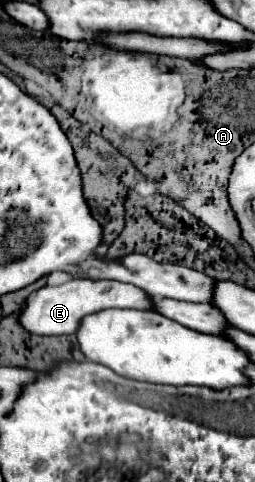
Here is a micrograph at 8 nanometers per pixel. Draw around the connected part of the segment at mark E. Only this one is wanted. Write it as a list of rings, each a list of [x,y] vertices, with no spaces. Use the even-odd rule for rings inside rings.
[[[73,278],[59,286],[43,286],[33,292],[25,308],[21,312],[19,322],[25,330],[41,336],[59,336],[59,334],[75,334],[81,326],[81,320],[89,314],[109,310],[109,308],[135,308],[135,310],[153,310],[153,300],[145,290],[137,286],[129,286],[117,280],[89,280],[89,278]]]

